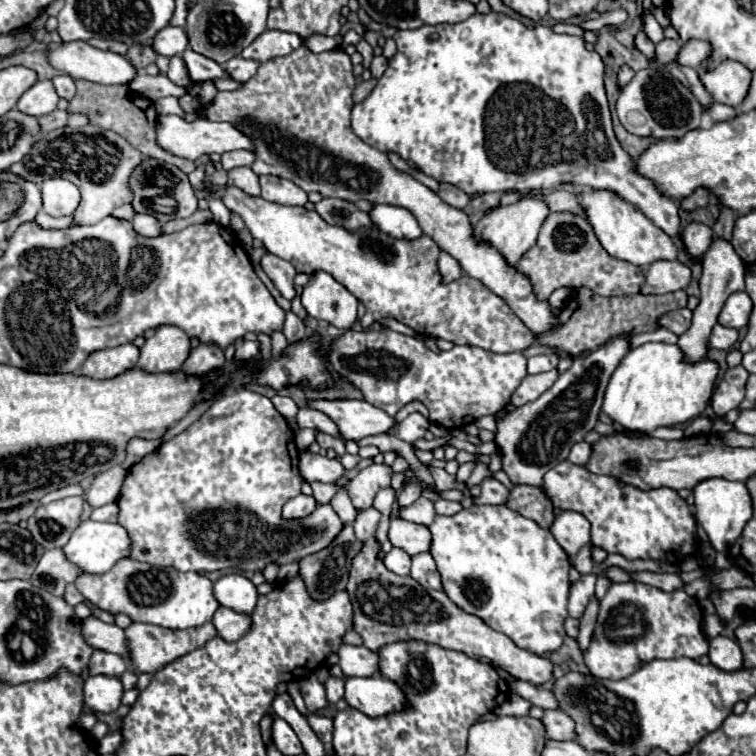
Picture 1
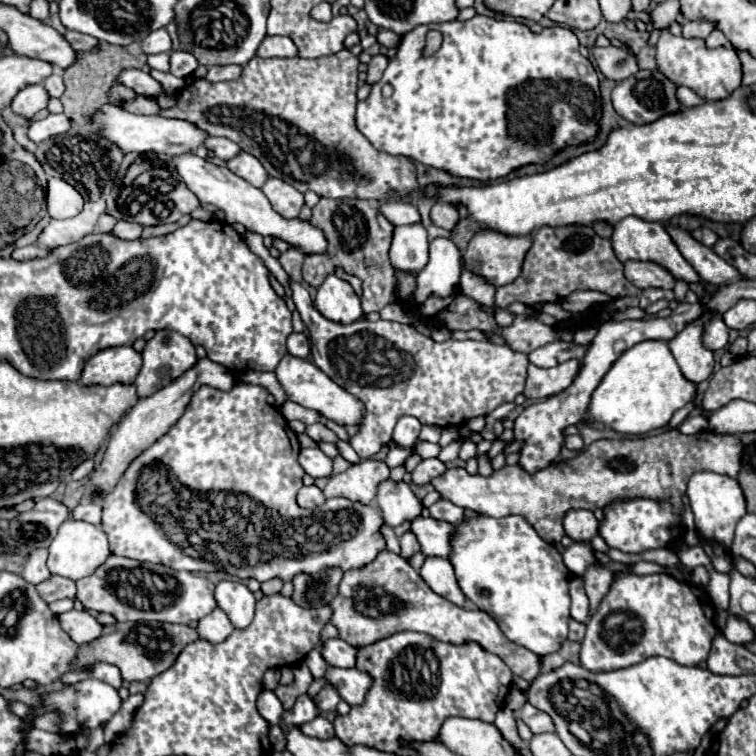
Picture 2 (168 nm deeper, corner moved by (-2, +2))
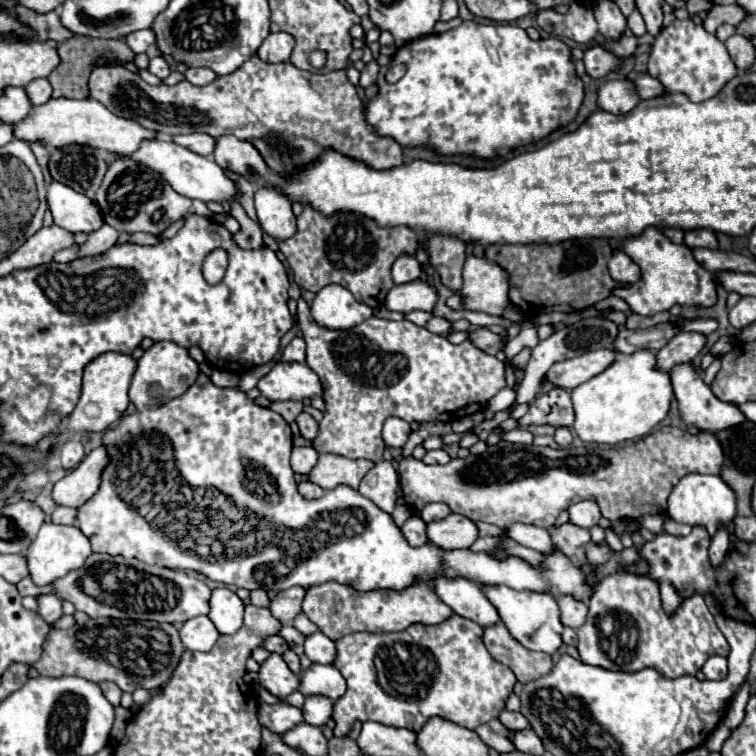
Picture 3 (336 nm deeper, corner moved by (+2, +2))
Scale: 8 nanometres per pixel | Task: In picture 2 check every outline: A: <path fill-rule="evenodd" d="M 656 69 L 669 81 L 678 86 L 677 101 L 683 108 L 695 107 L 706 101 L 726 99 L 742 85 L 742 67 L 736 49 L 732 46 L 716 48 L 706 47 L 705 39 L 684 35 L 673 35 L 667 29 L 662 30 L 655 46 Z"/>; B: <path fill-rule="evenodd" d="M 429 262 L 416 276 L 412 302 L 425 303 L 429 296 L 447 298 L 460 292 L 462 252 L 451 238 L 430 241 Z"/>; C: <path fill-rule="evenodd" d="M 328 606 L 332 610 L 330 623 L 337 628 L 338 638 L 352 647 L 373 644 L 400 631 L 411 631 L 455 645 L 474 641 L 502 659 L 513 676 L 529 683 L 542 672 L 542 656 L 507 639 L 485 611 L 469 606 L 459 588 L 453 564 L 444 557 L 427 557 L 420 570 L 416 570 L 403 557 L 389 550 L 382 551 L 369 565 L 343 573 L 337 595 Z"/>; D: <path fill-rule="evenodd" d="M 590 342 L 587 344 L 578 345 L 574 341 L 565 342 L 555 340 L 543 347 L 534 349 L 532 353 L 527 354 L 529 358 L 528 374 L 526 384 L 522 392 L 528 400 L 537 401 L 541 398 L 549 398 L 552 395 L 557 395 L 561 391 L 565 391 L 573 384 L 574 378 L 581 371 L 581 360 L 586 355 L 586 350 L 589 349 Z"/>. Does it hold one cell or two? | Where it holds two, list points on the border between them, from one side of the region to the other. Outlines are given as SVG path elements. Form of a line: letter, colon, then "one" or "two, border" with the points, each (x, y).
A: two, border (678, 86), (687, 86), (703, 100)
B: one
C: two, border (418, 570), (417, 572), (422, 580), (432, 590), (459, 606), (468, 606)
D: two, border (580, 360), (578, 358), (569, 358), (550, 367), (542, 367), (530, 362)

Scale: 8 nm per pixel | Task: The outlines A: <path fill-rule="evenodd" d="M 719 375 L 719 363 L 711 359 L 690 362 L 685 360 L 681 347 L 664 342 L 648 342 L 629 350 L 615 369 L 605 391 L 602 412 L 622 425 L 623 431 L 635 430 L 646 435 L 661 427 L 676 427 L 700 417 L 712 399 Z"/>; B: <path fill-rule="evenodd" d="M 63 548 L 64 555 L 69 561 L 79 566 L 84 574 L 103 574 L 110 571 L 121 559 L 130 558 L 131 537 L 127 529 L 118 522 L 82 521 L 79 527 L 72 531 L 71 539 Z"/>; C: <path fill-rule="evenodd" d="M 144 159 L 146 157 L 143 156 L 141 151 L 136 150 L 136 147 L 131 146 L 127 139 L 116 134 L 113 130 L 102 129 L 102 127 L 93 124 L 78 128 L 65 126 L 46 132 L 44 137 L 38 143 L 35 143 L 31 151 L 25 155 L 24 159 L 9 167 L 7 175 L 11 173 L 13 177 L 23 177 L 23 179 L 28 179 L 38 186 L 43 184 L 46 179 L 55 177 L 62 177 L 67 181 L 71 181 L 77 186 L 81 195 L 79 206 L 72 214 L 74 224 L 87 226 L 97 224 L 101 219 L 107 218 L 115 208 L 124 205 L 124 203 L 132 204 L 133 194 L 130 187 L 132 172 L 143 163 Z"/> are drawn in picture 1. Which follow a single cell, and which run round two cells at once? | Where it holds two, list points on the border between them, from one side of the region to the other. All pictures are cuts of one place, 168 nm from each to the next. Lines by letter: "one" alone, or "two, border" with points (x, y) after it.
A: one
B: one
C: one

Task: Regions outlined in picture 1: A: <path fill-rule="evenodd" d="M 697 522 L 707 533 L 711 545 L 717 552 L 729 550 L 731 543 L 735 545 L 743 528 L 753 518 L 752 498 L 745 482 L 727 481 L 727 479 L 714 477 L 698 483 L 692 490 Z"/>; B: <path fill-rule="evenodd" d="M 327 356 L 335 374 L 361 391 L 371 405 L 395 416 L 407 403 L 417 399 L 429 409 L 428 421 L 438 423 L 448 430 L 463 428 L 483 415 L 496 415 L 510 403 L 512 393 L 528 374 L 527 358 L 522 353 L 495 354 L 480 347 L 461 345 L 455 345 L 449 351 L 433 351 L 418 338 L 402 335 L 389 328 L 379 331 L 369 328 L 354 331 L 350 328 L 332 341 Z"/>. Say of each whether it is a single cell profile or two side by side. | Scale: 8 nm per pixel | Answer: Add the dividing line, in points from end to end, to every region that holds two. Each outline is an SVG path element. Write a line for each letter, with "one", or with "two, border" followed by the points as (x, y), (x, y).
A: one
B: one

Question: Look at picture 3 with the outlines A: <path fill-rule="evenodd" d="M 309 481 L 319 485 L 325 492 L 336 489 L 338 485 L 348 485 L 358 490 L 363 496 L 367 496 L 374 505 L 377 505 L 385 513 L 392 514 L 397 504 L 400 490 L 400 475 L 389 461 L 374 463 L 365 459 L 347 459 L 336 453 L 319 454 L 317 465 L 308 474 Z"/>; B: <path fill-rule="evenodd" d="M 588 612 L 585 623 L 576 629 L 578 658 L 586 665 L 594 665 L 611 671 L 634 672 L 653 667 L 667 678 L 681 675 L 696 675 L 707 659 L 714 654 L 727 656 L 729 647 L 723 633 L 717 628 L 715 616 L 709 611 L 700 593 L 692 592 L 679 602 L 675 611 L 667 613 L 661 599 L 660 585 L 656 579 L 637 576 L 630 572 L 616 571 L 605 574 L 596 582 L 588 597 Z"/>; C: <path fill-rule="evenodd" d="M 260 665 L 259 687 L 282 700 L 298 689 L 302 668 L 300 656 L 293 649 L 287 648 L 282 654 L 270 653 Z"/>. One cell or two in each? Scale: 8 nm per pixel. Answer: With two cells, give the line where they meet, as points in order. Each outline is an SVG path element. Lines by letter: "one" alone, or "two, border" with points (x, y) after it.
A: two, border (375, 463), (360, 480), (358, 490)
B: one
C: two, border (281, 654), (280, 657), (285, 664), (299, 676)

